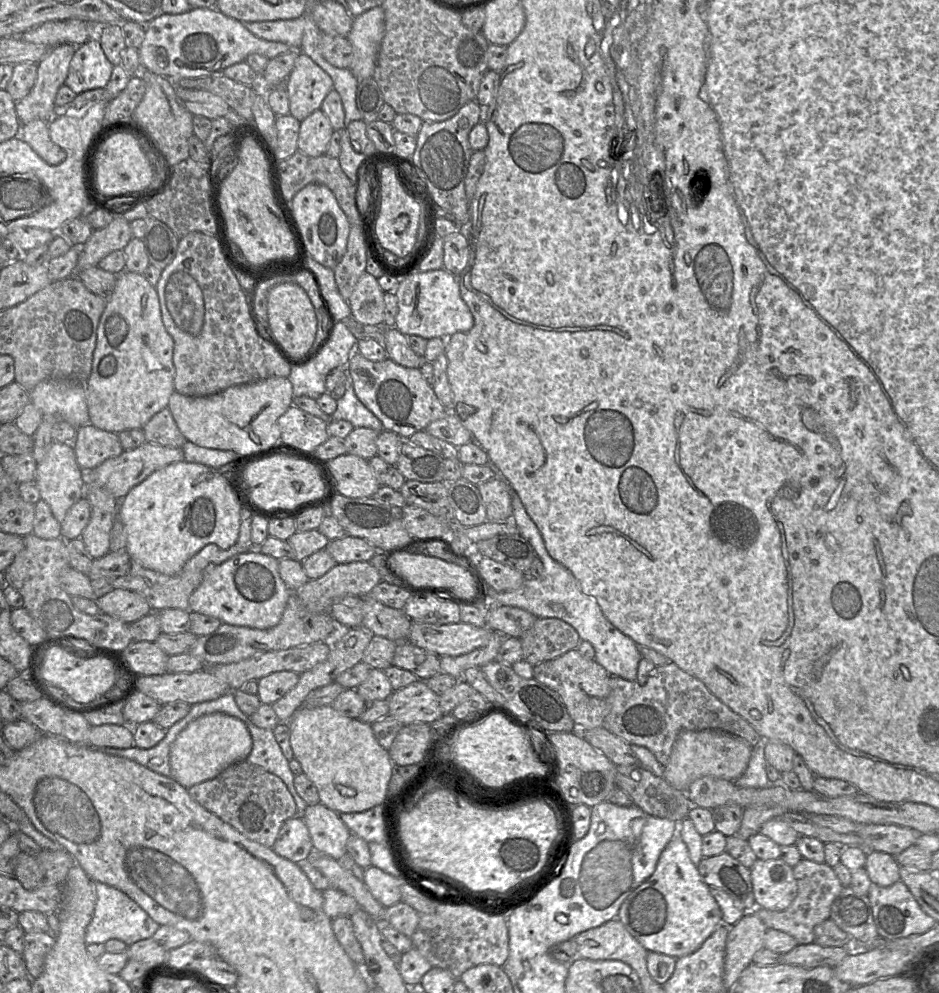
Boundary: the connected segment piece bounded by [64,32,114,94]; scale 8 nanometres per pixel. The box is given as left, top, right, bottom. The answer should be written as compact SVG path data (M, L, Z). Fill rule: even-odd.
M96 32L87 42L76 46L64 85L76 94L105 88L110 80L113 67L97 40Z

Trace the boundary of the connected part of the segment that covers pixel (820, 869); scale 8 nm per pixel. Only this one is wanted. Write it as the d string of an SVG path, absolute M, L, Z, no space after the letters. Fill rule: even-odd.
M804 858L793 867L797 882L797 894L791 905L783 911L755 908L767 929L775 929L794 937L798 944L811 944L815 941L814 928L830 917L831 905L844 888L833 868L826 863L816 863Z

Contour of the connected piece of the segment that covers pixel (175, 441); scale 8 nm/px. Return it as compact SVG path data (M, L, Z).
M164 408L156 413L143 427L146 442L167 447L182 448L187 439L180 432L171 411Z

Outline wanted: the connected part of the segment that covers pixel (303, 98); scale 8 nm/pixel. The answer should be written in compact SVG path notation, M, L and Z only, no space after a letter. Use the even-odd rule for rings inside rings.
M298 53L284 88L290 115L300 122L319 110L325 97L334 89L331 77L305 53Z

